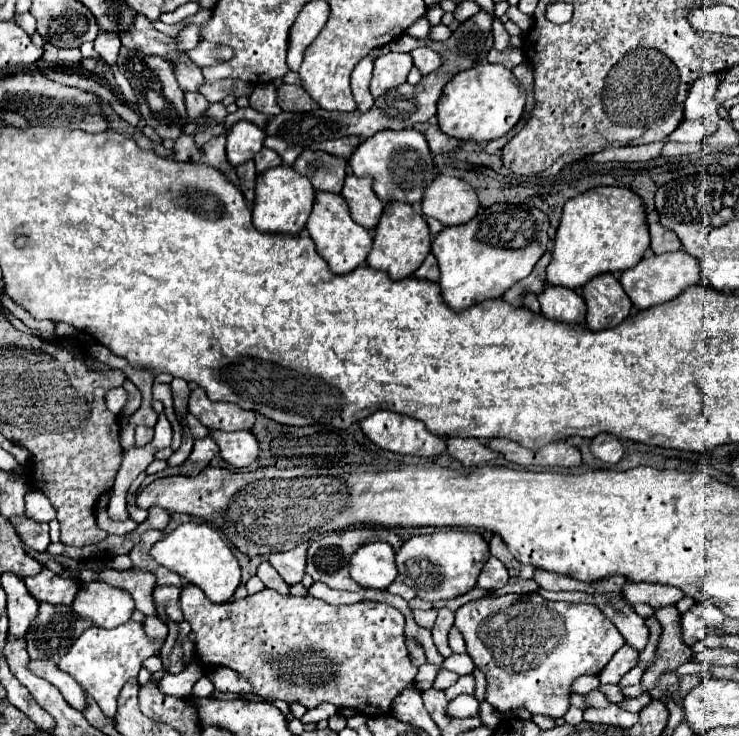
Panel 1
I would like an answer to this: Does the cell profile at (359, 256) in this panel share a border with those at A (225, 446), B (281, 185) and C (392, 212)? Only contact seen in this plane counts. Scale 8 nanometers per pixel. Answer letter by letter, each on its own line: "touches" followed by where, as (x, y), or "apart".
A: apart
B: touches (310, 211)
C: touches (371, 247)

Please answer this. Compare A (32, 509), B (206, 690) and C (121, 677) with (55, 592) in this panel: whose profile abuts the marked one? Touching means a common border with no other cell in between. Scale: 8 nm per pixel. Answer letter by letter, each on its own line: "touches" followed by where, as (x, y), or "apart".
A: apart
B: apart
C: apart

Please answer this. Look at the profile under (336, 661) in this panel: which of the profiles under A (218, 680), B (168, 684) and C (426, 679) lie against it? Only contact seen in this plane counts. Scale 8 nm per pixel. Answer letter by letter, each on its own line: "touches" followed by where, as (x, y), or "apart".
A: touches (236, 672)
B: touches (202, 662)
C: touches (416, 675)

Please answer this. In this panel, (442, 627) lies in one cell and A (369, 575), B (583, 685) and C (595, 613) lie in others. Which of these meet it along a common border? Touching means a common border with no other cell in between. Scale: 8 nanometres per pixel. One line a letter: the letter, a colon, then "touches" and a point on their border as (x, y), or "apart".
A: apart
B: apart
C: touches (453, 619)

